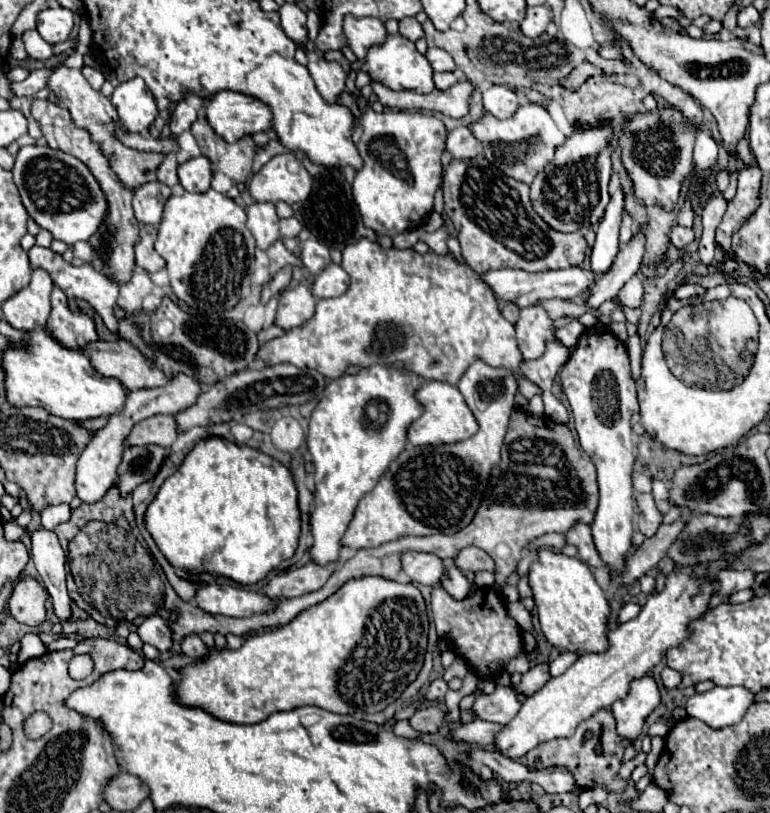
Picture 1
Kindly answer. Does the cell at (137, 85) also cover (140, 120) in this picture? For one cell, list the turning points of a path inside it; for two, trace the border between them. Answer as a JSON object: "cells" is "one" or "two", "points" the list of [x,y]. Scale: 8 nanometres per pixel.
{"cells":"one","points":[[139,102]]}

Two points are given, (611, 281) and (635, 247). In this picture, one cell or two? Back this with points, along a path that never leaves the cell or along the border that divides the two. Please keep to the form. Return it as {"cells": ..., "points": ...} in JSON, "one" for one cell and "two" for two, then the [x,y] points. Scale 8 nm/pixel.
{"cells":"one","points":[[628,266]]}

